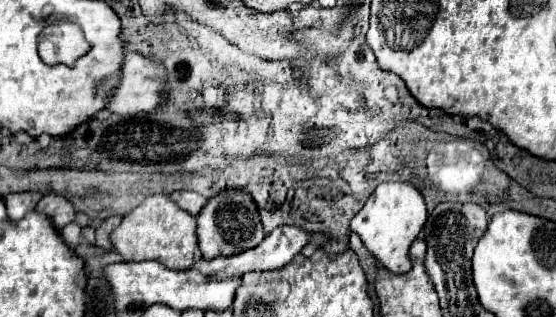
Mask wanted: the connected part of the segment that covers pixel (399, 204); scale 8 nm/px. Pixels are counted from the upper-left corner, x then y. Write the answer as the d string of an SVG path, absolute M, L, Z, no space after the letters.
M384 181L380 183L362 211L350 221L350 229L356 231L368 251L376 257L380 265L392 273L406 273L410 269L408 249L426 221L426 203L422 193L408 181Z

